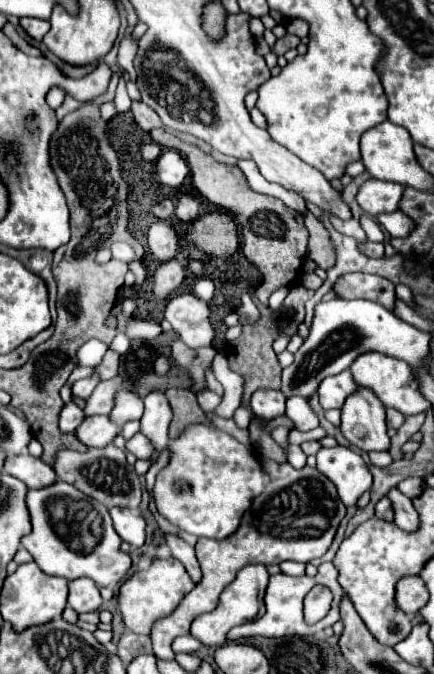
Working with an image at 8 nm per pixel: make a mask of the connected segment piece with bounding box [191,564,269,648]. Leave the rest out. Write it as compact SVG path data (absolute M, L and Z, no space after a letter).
M251 564L243 570L239 570L237 578L223 590L219 598L219 606L213 612L201 614L191 624L191 636L197 638L205 648L217 648L225 644L225 636L233 626L239 626L243 622L249 622L259 615L259 605L264 600L269 580L269 572L265 564Z

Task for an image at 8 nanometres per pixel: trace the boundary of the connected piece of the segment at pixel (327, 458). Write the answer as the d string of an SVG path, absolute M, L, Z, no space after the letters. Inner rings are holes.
M345 446L321 448L317 452L317 468L337 486L345 506L357 504L373 482L365 460Z

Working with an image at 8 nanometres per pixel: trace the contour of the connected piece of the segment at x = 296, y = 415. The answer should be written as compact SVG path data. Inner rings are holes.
M293 396L287 400L285 416L289 416L295 422L297 430L313 430L319 426L319 420L313 414L309 402L305 398L299 398L299 396Z

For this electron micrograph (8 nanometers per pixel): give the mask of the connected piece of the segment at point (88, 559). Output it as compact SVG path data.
M55 482L41 490L27 492L27 508L31 512L33 530L21 540L31 552L39 568L49 576L63 576L67 580L91 578L99 588L115 586L131 568L131 558L121 552L121 538L113 530L109 512L103 504L91 500L75 486Z

